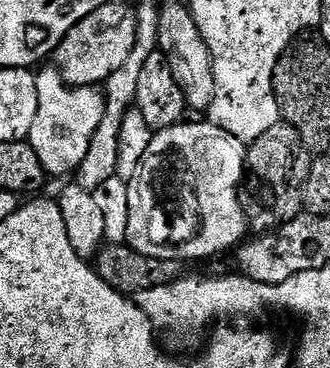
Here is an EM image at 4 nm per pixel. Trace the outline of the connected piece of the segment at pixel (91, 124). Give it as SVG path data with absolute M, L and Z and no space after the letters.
M57 92L50 100L49 97L41 99L35 114L35 126L31 126L28 138L30 147L50 177L64 170L65 156L70 156L74 165L81 165L103 119L103 104L97 100L73 100L74 93L69 92Z

